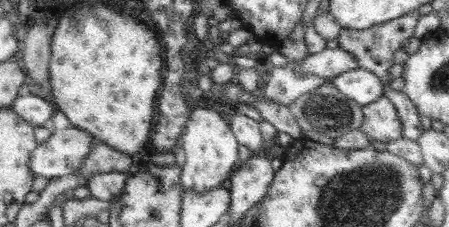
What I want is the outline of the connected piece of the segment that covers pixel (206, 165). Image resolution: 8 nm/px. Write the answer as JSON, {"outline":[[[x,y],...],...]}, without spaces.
{"outline":[[[210,105],[191,111],[191,119],[187,122],[180,144],[187,156],[186,164],[181,167],[181,180],[185,190],[190,190],[196,195],[203,195],[227,184],[234,172],[234,164],[240,162],[240,143],[231,124],[228,124],[216,109],[210,109]]]}

